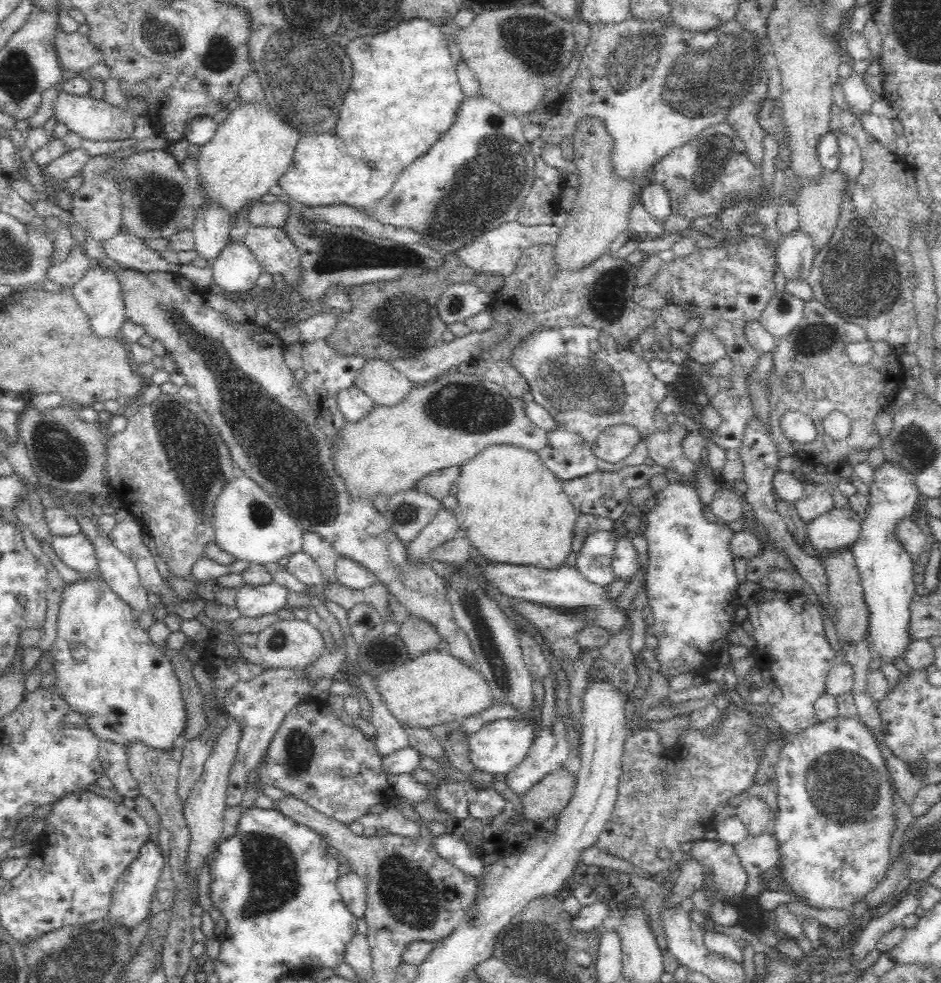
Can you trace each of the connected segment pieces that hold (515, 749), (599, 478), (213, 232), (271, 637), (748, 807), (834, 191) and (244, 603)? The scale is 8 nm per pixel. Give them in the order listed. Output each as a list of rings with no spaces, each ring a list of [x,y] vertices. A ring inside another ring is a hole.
[[[502,719],[485,724],[479,731],[471,734],[468,738],[468,754],[474,770],[486,772],[486,774],[511,773],[524,760],[530,744],[536,735],[534,723],[524,723],[516,719]]]
[[[645,463],[638,466],[623,466],[620,470],[602,470],[572,478],[572,480],[562,481],[563,491],[566,493],[568,500],[580,515],[594,515],[612,519],[615,521],[624,520],[624,500],[629,496],[630,491],[634,488],[647,485],[650,477],[655,474],[665,472],[665,468],[656,464],[650,466]]]
[[[198,208],[198,214],[195,216],[195,222],[192,228],[194,239],[194,250],[197,256],[212,266],[213,262],[222,254],[222,251],[230,242],[228,233],[230,219],[226,214],[210,208],[210,210],[201,210]]]
[[[282,620],[270,624],[258,633],[255,644],[266,668],[272,669],[306,669],[326,651],[324,638],[314,624],[308,620]]]
[[[750,797],[742,801],[737,806],[736,816],[742,821],[748,838],[762,836],[764,831],[774,826],[769,806],[759,797]]]
[[[838,171],[828,173],[825,179],[822,179],[817,185],[806,183],[800,190],[799,203],[795,206],[799,217],[799,230],[810,239],[814,256],[824,250],[835,233],[839,220],[839,209],[843,203],[842,193],[840,192],[842,192],[842,175]]]
[[[244,584],[237,588],[236,610],[245,618],[274,614],[287,604],[288,590],[278,584],[252,586]]]

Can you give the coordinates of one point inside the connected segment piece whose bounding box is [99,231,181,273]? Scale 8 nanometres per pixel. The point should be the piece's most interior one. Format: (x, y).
(125, 249)

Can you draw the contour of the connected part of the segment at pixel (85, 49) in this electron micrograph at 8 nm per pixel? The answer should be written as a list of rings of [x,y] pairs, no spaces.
[[[58,26],[52,30],[52,51],[65,74],[78,74],[102,60],[102,53],[92,46],[87,35],[66,33]]]

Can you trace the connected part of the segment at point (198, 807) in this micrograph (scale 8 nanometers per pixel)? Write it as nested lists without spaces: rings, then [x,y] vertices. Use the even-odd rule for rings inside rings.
[[[228,714],[224,730],[215,740],[212,752],[209,754],[200,778],[190,789],[190,794],[184,800],[185,817],[192,833],[192,845],[190,849],[189,865],[191,874],[201,867],[205,858],[211,854],[214,842],[227,829],[223,822],[224,796],[226,796],[226,776],[230,772],[232,763],[236,758],[240,740],[244,736],[245,726],[235,717]]]

